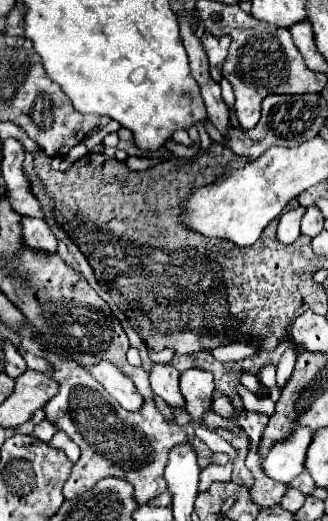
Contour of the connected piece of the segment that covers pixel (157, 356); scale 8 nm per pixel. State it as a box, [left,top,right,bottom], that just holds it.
[147,348,175,364]

